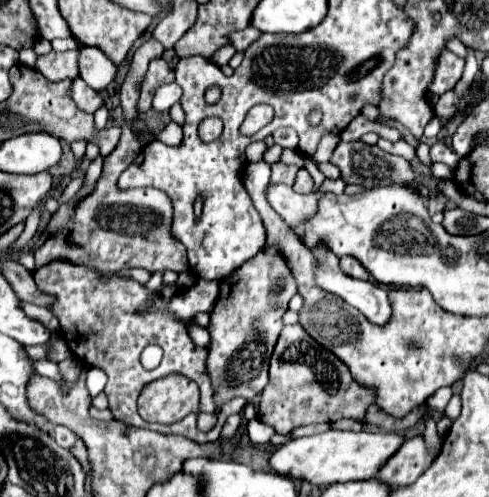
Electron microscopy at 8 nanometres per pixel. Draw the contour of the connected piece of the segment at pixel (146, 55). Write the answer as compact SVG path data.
M149 38L133 54L131 70L127 74L127 80L121 86L121 106L125 114L125 122L121 124L121 140L117 148L104 158L103 174L93 194L89 194L85 200L77 204L75 216L73 216L73 228L71 228L71 222L65 226L63 240L65 238L67 240L53 242L51 238L37 250L35 254L37 268L43 264L49 264L55 258L65 258L75 264L85 264L89 268L95 268L99 272L119 272L123 268L145 268L149 272L189 270L185 246L179 240L175 240L171 234L173 206L167 194L163 194L161 190L119 190L117 188L119 176L134 162L141 150L137 136L129 128L129 120L137 116L137 98L139 98L139 88L141 88L147 64L149 60L161 54L163 54L163 46L159 46L155 38Z

